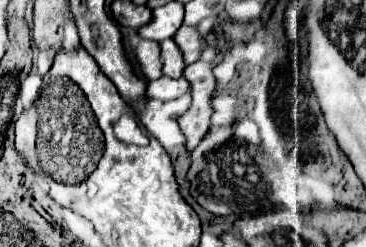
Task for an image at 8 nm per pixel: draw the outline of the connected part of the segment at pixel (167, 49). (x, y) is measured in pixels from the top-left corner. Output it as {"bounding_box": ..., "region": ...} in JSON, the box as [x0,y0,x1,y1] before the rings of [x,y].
{"bounding_box":[159,40,185,78],"region":[[[161,40],[159,48],[161,48],[161,62],[163,62],[163,66],[161,66],[163,76],[179,78],[185,68],[183,58],[179,56],[179,48],[175,48],[173,40]]]}

